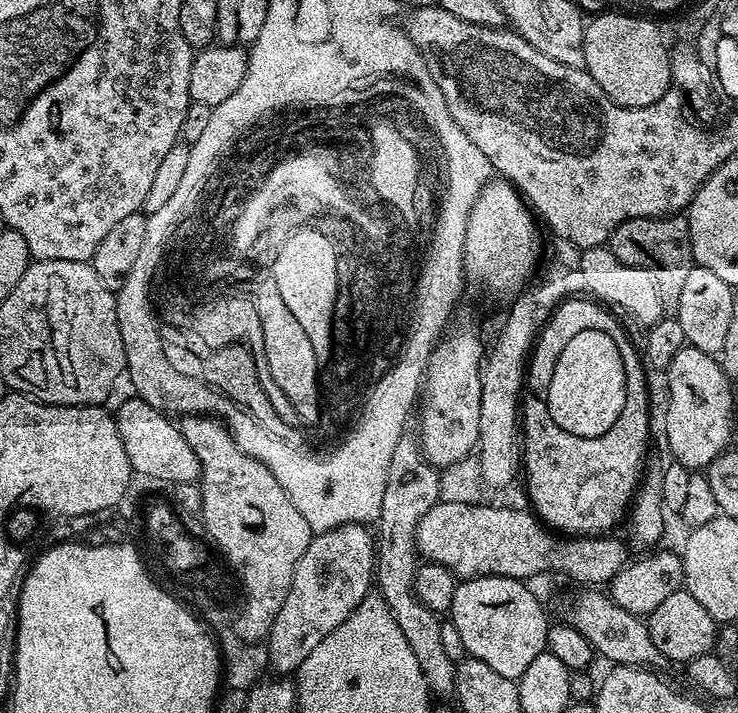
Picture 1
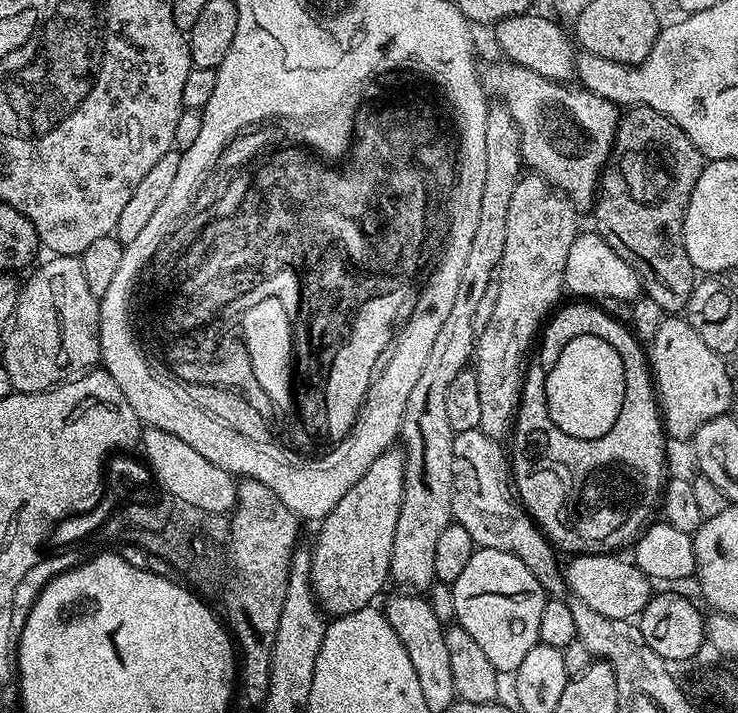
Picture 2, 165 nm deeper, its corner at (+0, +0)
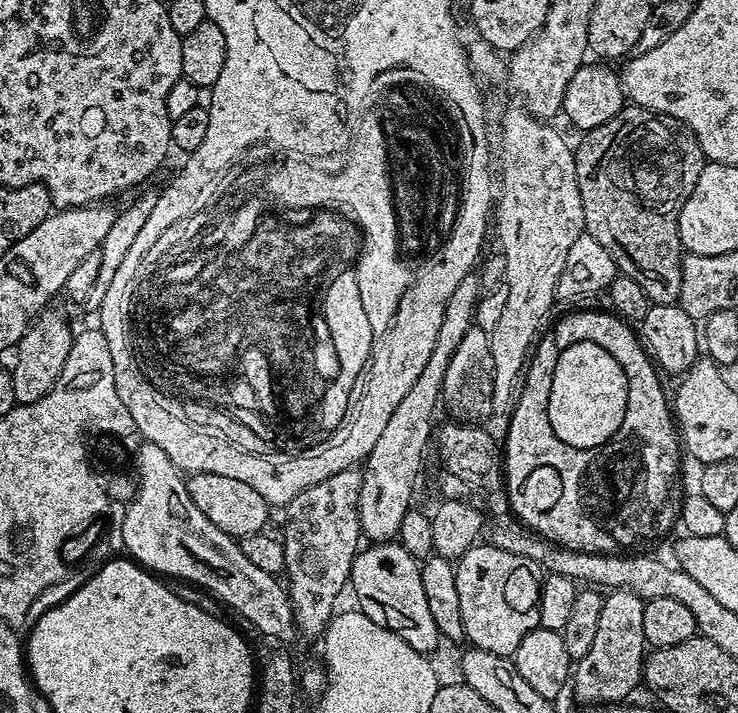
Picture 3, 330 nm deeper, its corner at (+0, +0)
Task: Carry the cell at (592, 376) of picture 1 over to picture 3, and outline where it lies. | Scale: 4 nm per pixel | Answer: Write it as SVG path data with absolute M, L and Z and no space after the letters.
M574 342L560 350L550 389L549 418L554 434L566 446L600 448L622 426L627 401L626 374L614 362L614 354L606 354L594 342Z

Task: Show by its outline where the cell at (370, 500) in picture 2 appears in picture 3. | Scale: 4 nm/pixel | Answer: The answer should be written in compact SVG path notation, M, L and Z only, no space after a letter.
M473 274L458 282L454 294L446 302L446 314L442 314L442 326L438 329L438 338L434 350L426 362L422 374L418 374L414 386L402 397L402 403L382 429L382 435L374 450L370 450L368 459L363 461L362 490L358 494L358 514L361 533L372 542L388 542L399 537L403 516L413 507L412 491L416 488L416 479L420 476L420 463L424 460L424 451L434 436L432 419L441 403L440 391L451 355L461 345L462 338L474 324L472 315L476 312L476 303L480 300L479 275Z

